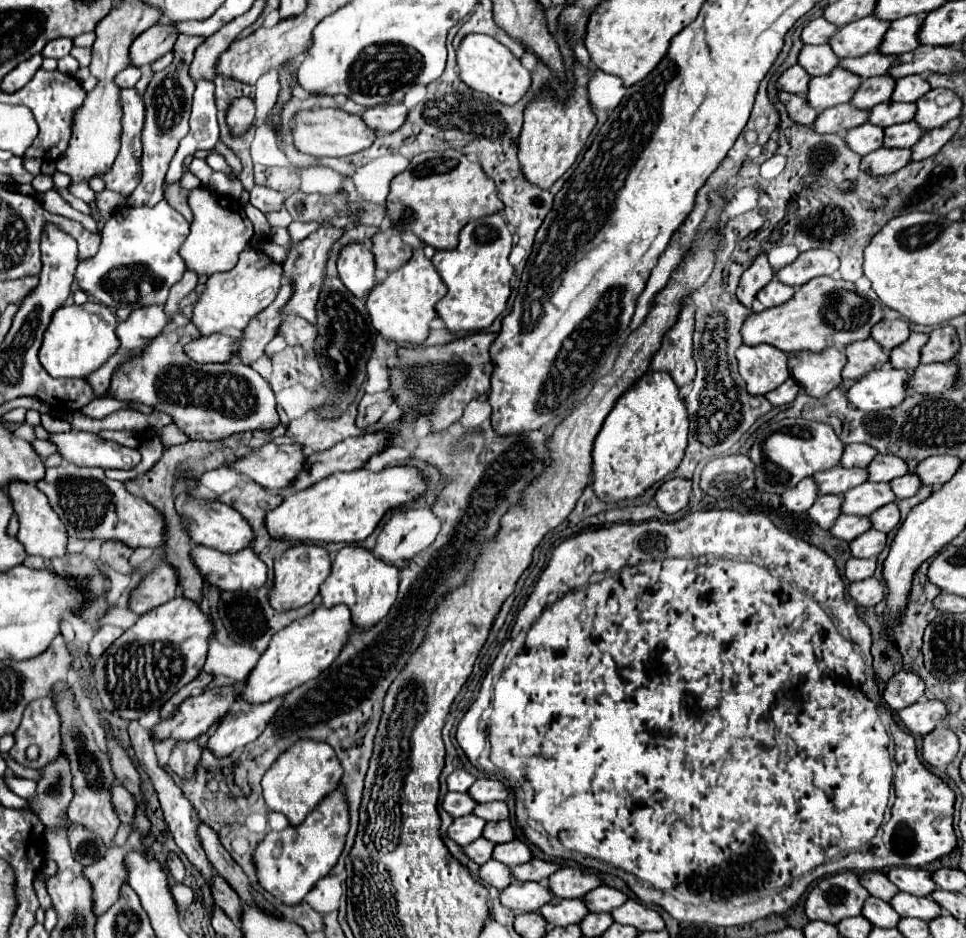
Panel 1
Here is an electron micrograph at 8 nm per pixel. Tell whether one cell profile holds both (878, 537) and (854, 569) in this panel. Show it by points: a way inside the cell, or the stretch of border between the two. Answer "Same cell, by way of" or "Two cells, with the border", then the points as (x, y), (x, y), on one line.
Two cells, with the border (852, 557), (858, 559), (867, 559), (874, 557), (877, 558)

